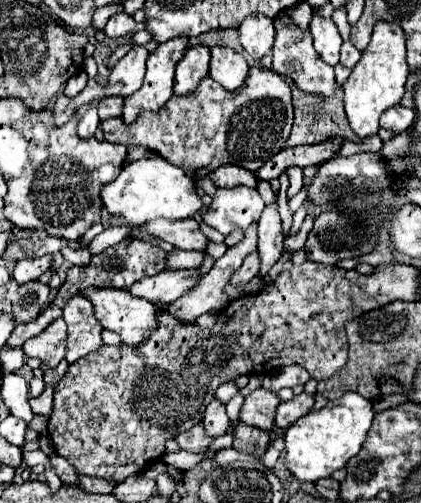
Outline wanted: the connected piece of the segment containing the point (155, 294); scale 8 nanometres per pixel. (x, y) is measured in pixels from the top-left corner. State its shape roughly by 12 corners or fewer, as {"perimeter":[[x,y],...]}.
{"perimeter":[[195,269],[164,270],[125,290],[167,306],[199,280]]}

